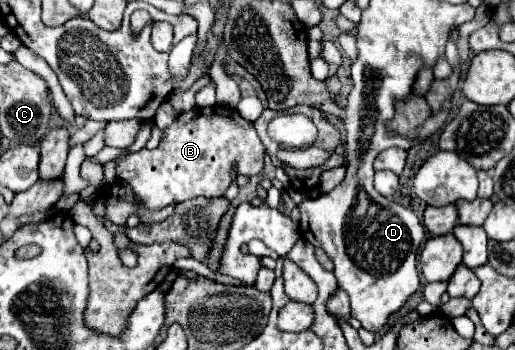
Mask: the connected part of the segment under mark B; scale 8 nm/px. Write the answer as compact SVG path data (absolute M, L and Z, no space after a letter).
M215 106L211 110L193 108L189 112L179 114L179 118L167 128L165 138L155 150L143 148L135 154L127 154L125 158L115 162L115 172L117 172L117 178L131 184L141 206L149 210L161 210L171 202L185 202L199 196L205 196L205 198L223 196L223 192L231 186L231 176L237 166L239 166L239 174L250 177L261 172L264 167L264 157L265 146L259 140L253 124L243 120L237 110L221 108L221 106Z

